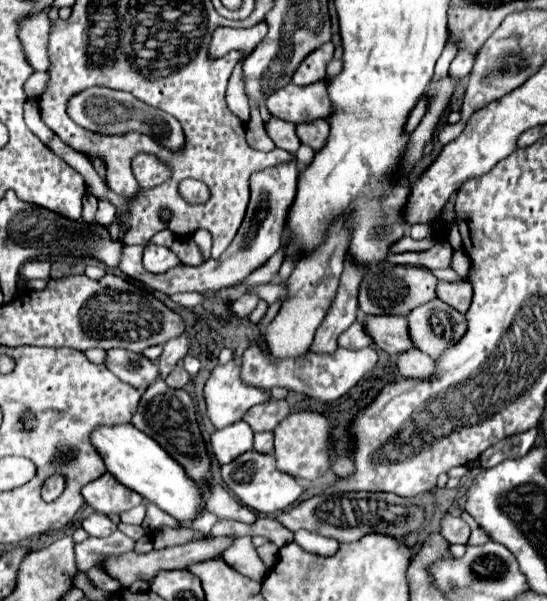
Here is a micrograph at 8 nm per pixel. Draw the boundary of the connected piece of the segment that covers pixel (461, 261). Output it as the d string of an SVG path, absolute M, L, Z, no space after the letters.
M455 250L455 252L453 252L453 264L451 264L451 268L459 274L461 280L467 278L467 272L469 272L469 260L467 260L467 256L465 256L463 250Z

